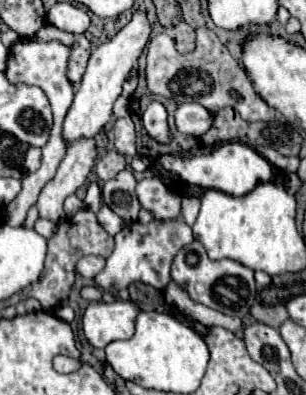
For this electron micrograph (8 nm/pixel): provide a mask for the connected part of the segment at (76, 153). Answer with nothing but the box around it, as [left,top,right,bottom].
[37,136,97,224]

